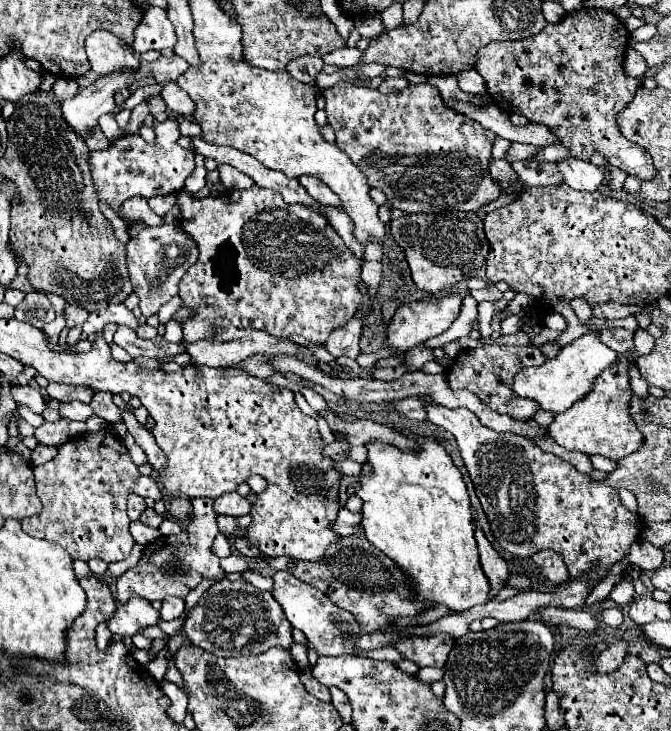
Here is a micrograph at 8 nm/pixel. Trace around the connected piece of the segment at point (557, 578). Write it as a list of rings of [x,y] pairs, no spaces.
[[[541,550],[533,556],[533,562],[537,564],[537,568],[541,570],[541,574],[551,582],[551,584],[565,584],[569,582],[569,574],[565,570],[565,564],[561,562],[561,558],[557,558],[557,554],[553,554],[551,550]]]

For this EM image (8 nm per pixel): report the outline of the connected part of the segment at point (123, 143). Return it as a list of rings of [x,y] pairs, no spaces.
[[[167,118],[157,126],[155,136],[157,136],[155,144],[147,144],[141,136],[123,136],[111,142],[107,150],[91,152],[89,166],[93,170],[99,200],[105,200],[117,210],[117,206],[121,206],[121,202],[125,202],[127,198],[133,196],[151,198],[157,194],[175,194],[183,188],[185,178],[195,170],[195,154],[177,144],[179,140],[177,136],[181,136],[179,122]]]

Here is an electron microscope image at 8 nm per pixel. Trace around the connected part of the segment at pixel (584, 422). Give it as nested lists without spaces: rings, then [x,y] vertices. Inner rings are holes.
[[[639,328],[635,332],[633,352],[629,356],[619,356],[615,364],[611,364],[605,372],[601,372],[593,390],[585,398],[581,398],[581,402],[575,402],[569,410],[553,418],[553,422],[547,428],[551,438],[567,450],[579,450],[589,456],[601,454],[609,460],[621,460],[631,452],[637,452],[643,444],[643,434],[637,430],[629,414],[629,402],[633,396],[633,390],[629,386],[629,364],[631,364],[631,358],[652,352],[653,342],[655,338],[647,334],[643,328]]]

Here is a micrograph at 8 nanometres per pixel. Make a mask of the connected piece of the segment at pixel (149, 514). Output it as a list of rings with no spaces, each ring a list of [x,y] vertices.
[[[147,508],[147,510],[139,516],[139,520],[141,520],[143,524],[151,526],[151,528],[159,528],[159,526],[161,526],[161,522],[163,522],[163,518],[161,518],[159,514],[155,514],[155,510],[153,510],[153,508]]]

